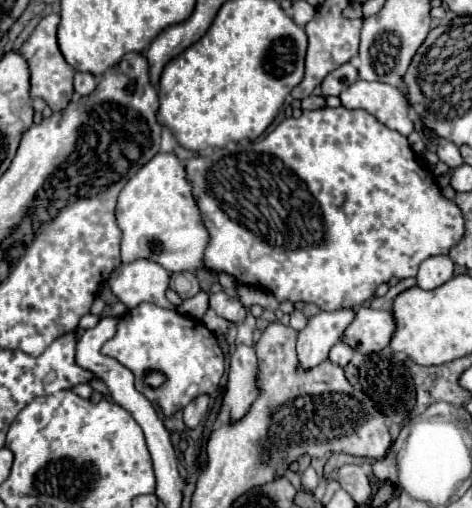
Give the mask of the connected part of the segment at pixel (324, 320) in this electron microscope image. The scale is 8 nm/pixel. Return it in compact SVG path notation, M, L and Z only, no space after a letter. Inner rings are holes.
M353 309L321 311L315 317L311 317L307 327L299 331L297 339L297 353L301 365L313 367L325 361L329 349L343 337L343 331L349 327L353 317Z

